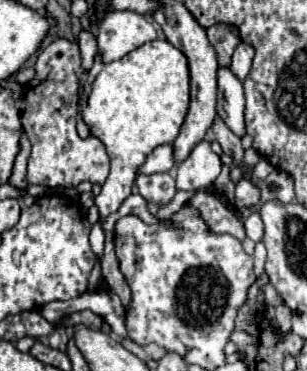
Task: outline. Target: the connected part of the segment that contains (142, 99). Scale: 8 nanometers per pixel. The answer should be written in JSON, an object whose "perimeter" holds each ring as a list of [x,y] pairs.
{"perimeter":[[[167,39],[145,43],[143,47],[111,63],[103,63],[101,55],[97,53],[93,67],[87,73],[79,103],[83,121],[91,135],[105,145],[111,159],[109,177],[101,193],[95,197],[95,205],[99,207],[99,221],[91,229],[91,249],[95,257],[101,259],[105,247],[103,219],[115,213],[131,195],[133,181],[147,155],[159,145],[173,143],[179,135],[189,107],[187,59]]]}

